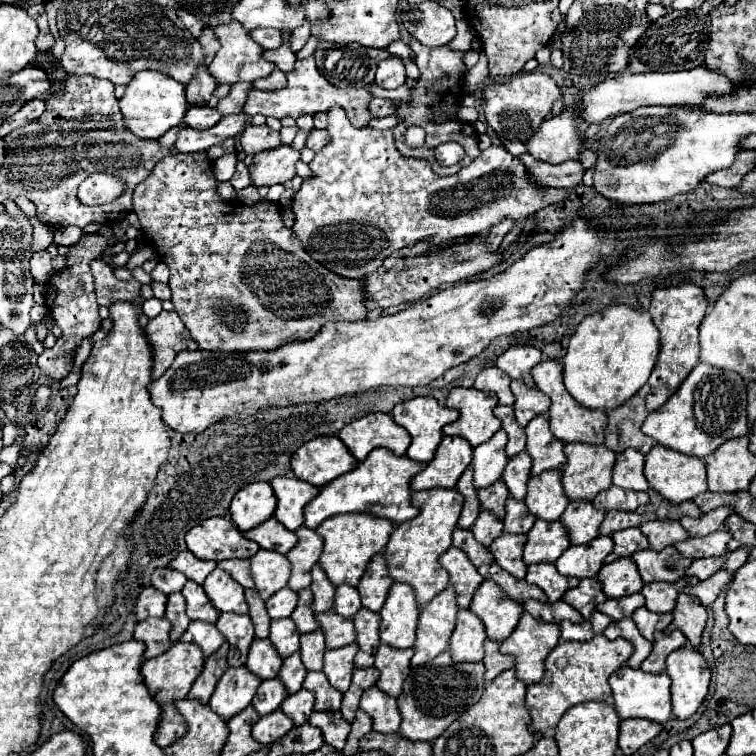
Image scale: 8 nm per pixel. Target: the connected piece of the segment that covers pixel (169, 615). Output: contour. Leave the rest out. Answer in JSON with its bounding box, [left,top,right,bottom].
[165,593,189,641]

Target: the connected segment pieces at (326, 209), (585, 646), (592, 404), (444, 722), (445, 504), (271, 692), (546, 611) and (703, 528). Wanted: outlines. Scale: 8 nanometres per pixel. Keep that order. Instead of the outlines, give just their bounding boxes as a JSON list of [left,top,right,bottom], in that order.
[[293,107,571,279],[525,635,633,733],[563,305,659,411],[397,651,483,741],[383,489,463,607],[253,679,287,715],[523,601,583,623],[679,507,733,537]]

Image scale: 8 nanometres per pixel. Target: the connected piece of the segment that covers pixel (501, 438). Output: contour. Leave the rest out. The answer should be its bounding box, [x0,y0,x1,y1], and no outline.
[471,429,509,489]

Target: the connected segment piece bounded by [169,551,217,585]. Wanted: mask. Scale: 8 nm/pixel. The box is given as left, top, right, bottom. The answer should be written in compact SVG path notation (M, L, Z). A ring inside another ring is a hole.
M181 551L181 553L169 563L169 567L181 571L187 579L191 579L191 581L195 581L195 583L201 585L201 583L205 581L205 577L217 567L217 563L215 563L215 561L201 561L201 559L197 559L197 557L193 557L191 551Z

